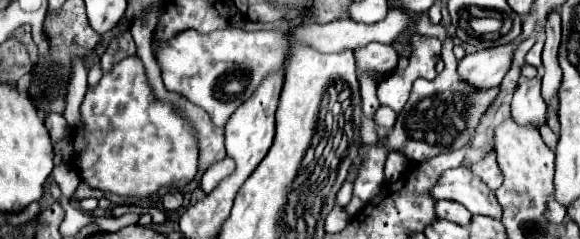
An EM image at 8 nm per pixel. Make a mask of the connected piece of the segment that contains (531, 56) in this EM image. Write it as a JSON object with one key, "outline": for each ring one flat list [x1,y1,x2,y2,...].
{"outline":[[535,42,535,46,525,56,525,62,535,66,537,70,541,70,541,48,543,48,543,42]]}

